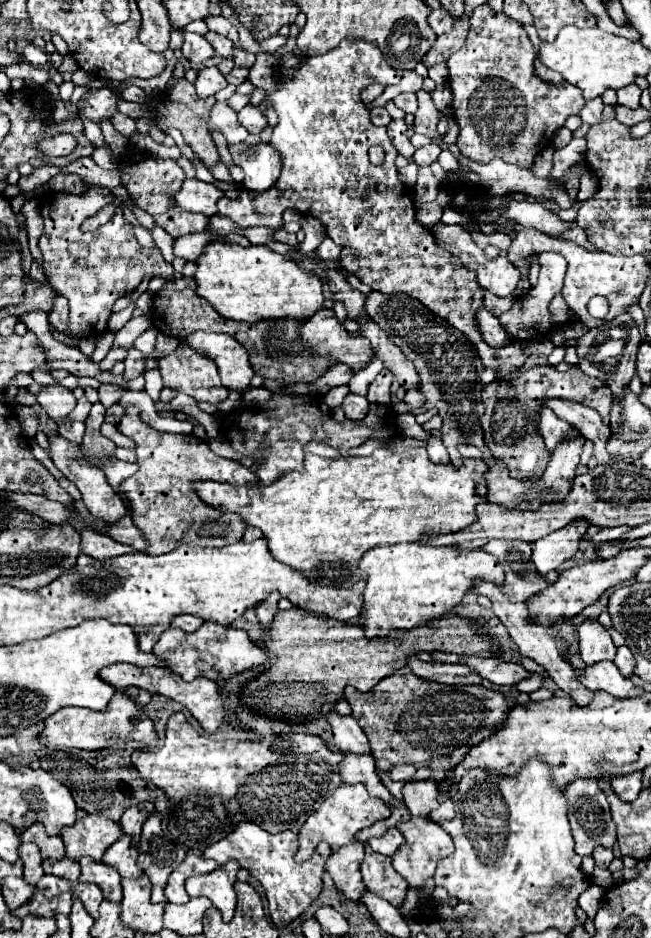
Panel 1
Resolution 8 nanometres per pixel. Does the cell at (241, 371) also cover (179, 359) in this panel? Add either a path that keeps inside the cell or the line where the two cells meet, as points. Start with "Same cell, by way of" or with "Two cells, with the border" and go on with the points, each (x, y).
Two cells, with the border (184, 340), (188, 346), (214, 360), (215, 365), (218, 367), (222, 384), (231, 391)

